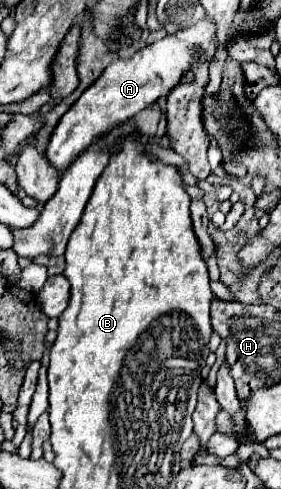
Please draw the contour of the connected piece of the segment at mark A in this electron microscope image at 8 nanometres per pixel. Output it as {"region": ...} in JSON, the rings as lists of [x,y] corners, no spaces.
{"region":[[[205,17],[191,27],[177,31],[175,35],[167,35],[161,41],[143,47],[129,59],[115,59],[59,121],[47,147],[47,159],[51,165],[63,171],[75,157],[79,157],[79,153],[87,149],[87,145],[91,145],[91,141],[135,117],[139,111],[153,105],[159,97],[165,97],[175,85],[185,81],[195,61],[211,63],[219,45],[221,43],[215,35],[215,23]]]}

